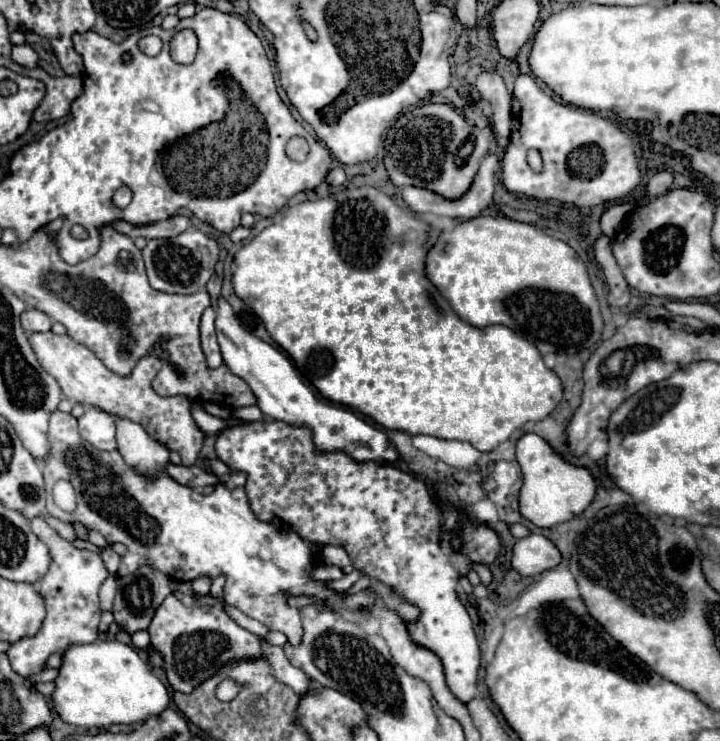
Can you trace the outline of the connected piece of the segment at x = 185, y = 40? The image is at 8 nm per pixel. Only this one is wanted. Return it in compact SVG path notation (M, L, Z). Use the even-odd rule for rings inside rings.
M182 30L182 32L176 32L174 38L170 40L170 54L176 62L180 64L190 64L196 56L196 34L192 34L192 30Z

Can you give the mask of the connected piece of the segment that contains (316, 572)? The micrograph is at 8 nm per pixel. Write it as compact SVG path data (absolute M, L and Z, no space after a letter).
M318 564L318 566L314 566L312 570L310 570L310 578L314 580L314 582L326 582L326 580L338 580L338 578L342 578L344 574L342 574L342 570L340 568L336 568L336 566L326 566L326 564Z

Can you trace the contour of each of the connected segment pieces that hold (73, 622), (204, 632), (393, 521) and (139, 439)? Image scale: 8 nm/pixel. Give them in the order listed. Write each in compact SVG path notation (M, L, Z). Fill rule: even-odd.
M34 518L30 522L32 532L48 546L50 550L50 568L40 582L40 596L46 604L46 618L42 628L32 638L22 638L14 642L8 650L12 670L24 678L40 674L46 670L46 660L54 652L64 652L72 644L90 644L98 638L100 622L100 600L98 590L108 576L108 570L102 564L100 554L78 550L72 542L64 540L54 528L46 524L44 518Z
M174 594L158 606L150 626L148 626L152 646L164 658L164 670L168 682L174 690L190 694L220 670L228 662L236 662L236 658L264 658L262 642L258 636L240 628L220 604L216 606L186 606Z
M260 420L224 428L216 438L216 456L230 468L230 472L246 474L246 496L258 520L272 522L272 516L288 524L302 540L314 546L344 546L360 570L370 580L378 580L392 588L394 596L418 608L418 620L406 622L408 634L414 642L438 654L444 664L446 682L452 694L464 704L476 694L480 648L474 634L472 620L458 600L456 582L474 568L474 564L490 566L502 552L500 536L488 524L474 524L466 512L460 512L460 522L454 530L442 530L444 510L430 488L412 474L382 462L356 462L346 452L318 450L312 440L312 430L306 426L292 426L280 420ZM452 536L462 538L462 548L452 548Z
M116 418L116 444L118 452L136 472L160 474L168 462L168 450L156 442L144 426L132 420Z

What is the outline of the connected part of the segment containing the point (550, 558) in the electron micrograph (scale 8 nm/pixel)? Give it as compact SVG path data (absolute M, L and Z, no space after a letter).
M532 534L528 538L518 540L514 546L512 566L522 576L538 576L544 570L556 568L560 562L562 562L560 550L546 536Z

